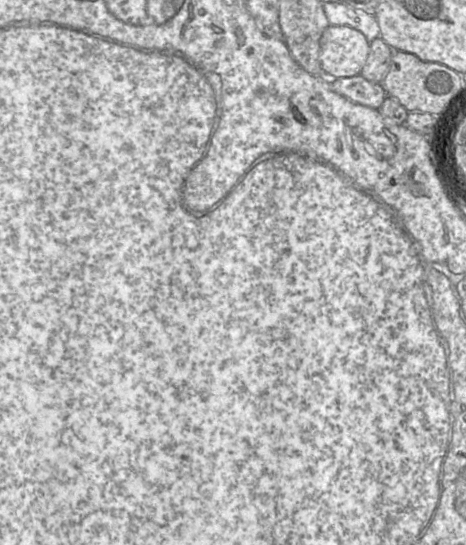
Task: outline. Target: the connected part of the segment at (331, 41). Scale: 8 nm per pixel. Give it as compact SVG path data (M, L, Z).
M329 25L320 39L320 63L327 79L361 73L370 50L365 35L347 25Z

